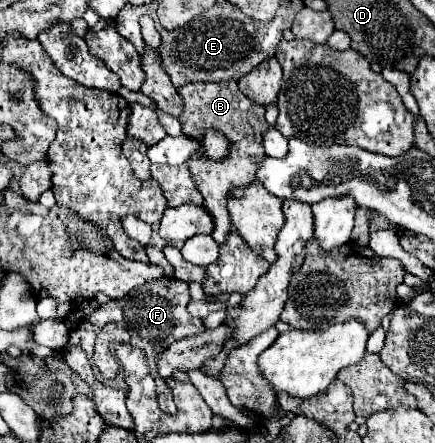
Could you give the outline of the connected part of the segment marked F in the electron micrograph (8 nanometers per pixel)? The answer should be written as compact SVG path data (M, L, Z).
M164 278L164 280L156 280L156 282L152 282L152 284L138 286L138 288L130 290L130 294L126 294L124 298L120 298L120 300L110 300L108 304L100 306L92 316L88 316L88 318L80 324L80 328L74 328L74 330L70 332L70 344L72 344L72 346L80 346L80 348L85 351L97 380L115 388L126 388L123 369L119 370L115 378L103 381L103 376L95 366L92 357L97 336L96 330L102 328L102 326L108 324L108 322L118 322L118 324L126 326L126 314L134 314L134 318L128 318L128 332L130 332L132 344L134 344L136 348L144 350L144 354L146 354L146 362L148 362L150 374L152 374L152 378L154 378L154 382L156 382L158 408L166 413L175 415L177 408L169 387L164 384L164 378L162 378L160 374L156 374L156 356L160 354L160 350L166 350L166 346L170 346L172 342L182 340L182 338L186 338L186 336L192 336L192 334L198 334L198 332L204 332L202 320L192 318L192 316L188 314L188 310L186 310L188 302L190 302L188 284L178 282L178 280L174 280L174 278Z

